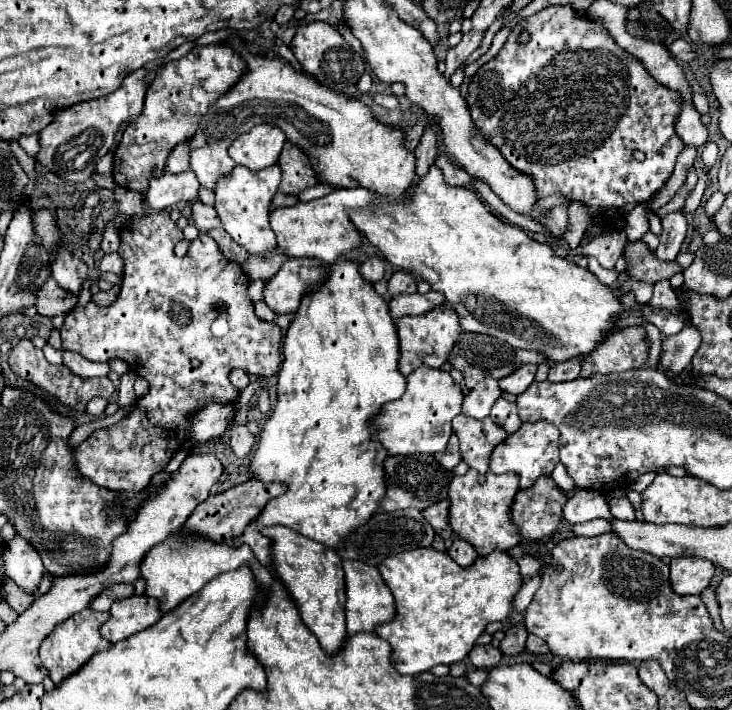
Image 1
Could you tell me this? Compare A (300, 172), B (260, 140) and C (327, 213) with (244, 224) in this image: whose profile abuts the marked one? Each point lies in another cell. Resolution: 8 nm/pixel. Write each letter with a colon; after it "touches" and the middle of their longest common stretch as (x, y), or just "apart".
A: touches (281, 177)
B: touches (254, 171)
C: touches (271, 228)

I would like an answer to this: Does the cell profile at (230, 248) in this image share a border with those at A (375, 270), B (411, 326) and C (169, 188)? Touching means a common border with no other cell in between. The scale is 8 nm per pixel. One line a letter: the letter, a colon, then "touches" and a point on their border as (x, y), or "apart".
A: apart
B: apart
C: apart

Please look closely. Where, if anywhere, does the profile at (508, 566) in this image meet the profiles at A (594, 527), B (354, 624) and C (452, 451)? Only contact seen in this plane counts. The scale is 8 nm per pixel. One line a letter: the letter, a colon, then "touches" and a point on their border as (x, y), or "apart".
A: apart
B: touches (391, 594)
C: apart

